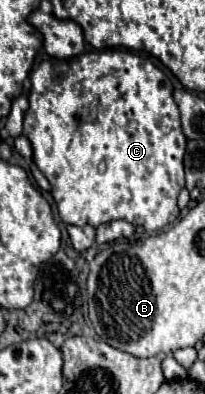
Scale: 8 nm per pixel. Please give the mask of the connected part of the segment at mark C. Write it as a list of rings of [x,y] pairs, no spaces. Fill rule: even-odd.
[[[102,50],[102,52],[86,52],[68,60],[46,60],[36,70],[30,72],[30,94],[28,94],[28,110],[24,114],[24,132],[22,132],[30,144],[32,144],[32,158],[34,164],[40,168],[40,172],[50,180],[52,184],[52,196],[58,206],[58,214],[62,222],[74,224],[74,226],[100,226],[112,220],[126,220],[132,226],[142,226],[148,232],[162,230],[164,226],[172,224],[180,210],[176,206],[176,198],[184,184],[184,148],[186,148],[186,136],[180,128],[180,112],[172,98],[172,82],[164,76],[160,68],[156,68],[148,58],[140,58],[128,50]]]

